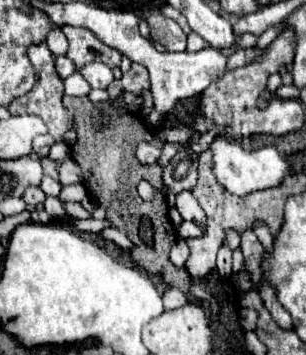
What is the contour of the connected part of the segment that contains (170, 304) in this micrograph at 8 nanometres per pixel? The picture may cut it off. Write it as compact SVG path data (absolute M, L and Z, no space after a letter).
M169 288L163 294L163 304L165 304L165 310L175 310L175 308L181 308L187 304L187 296L177 288Z

